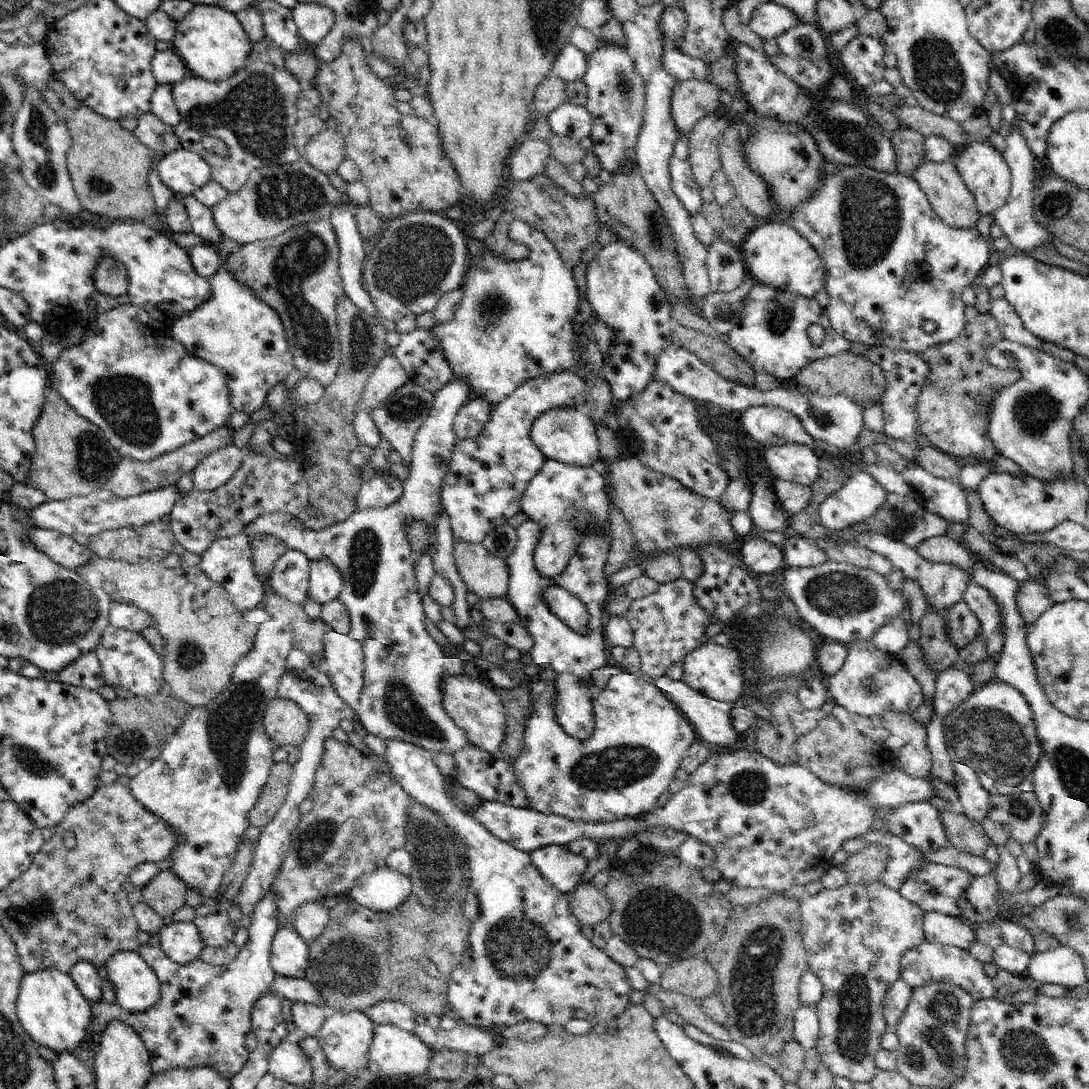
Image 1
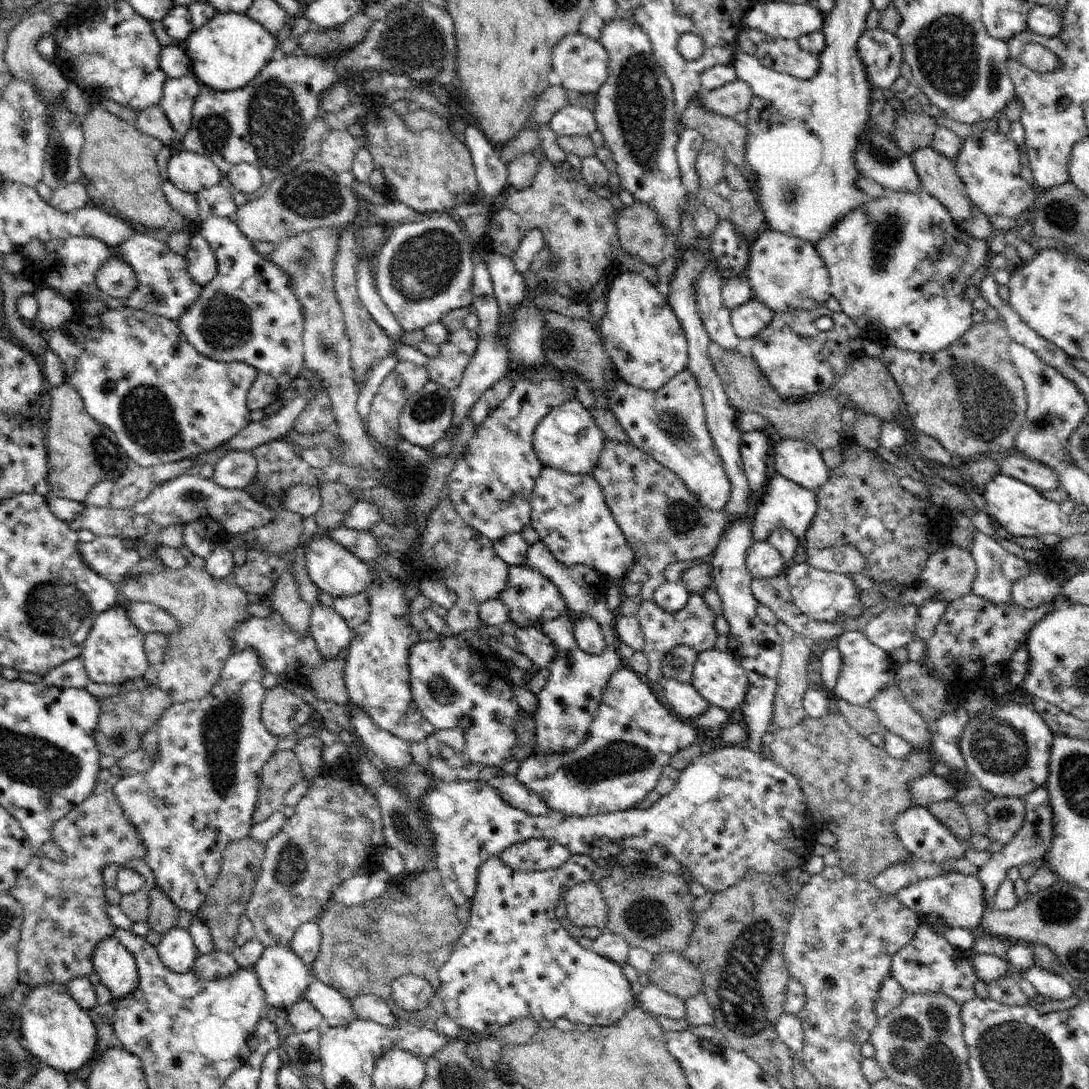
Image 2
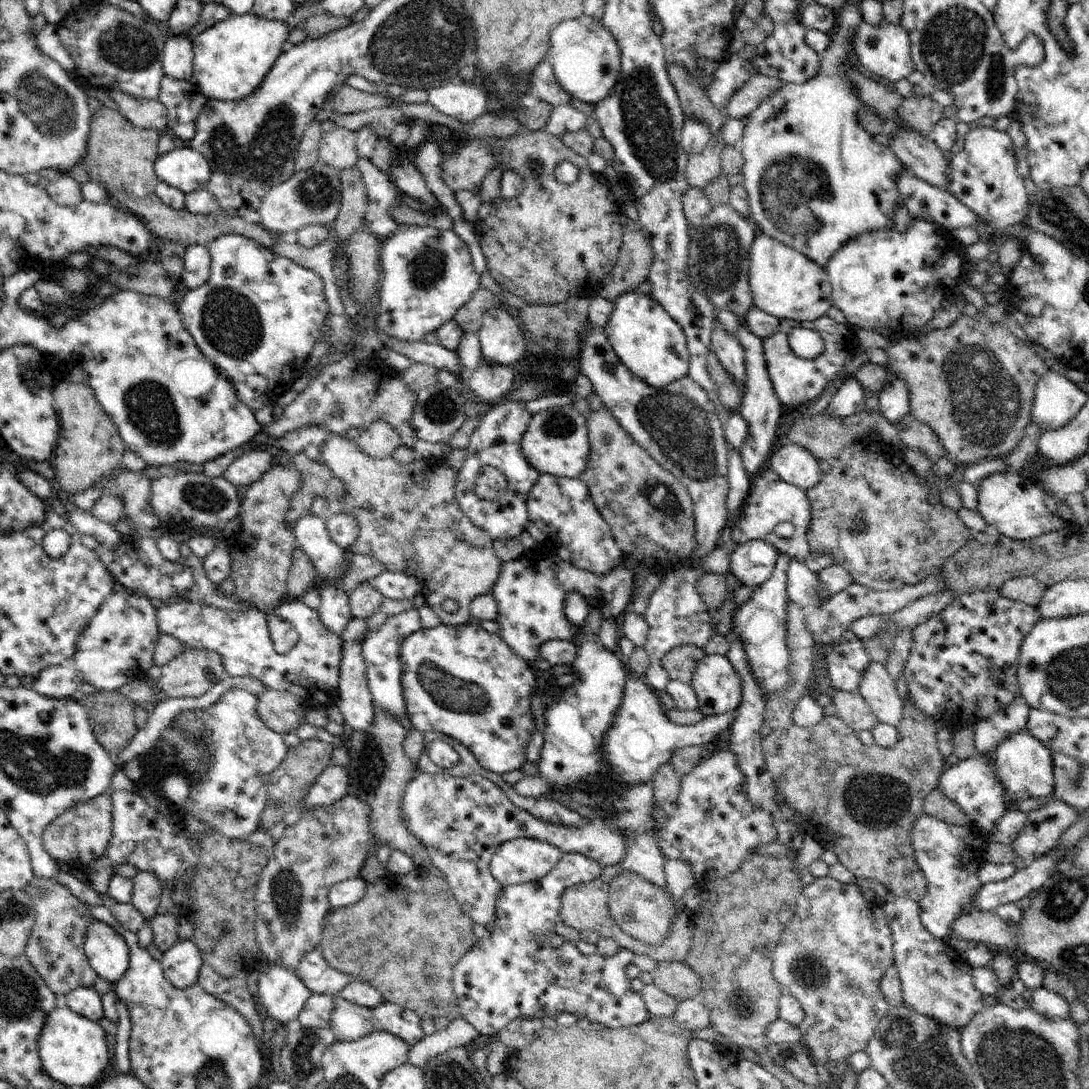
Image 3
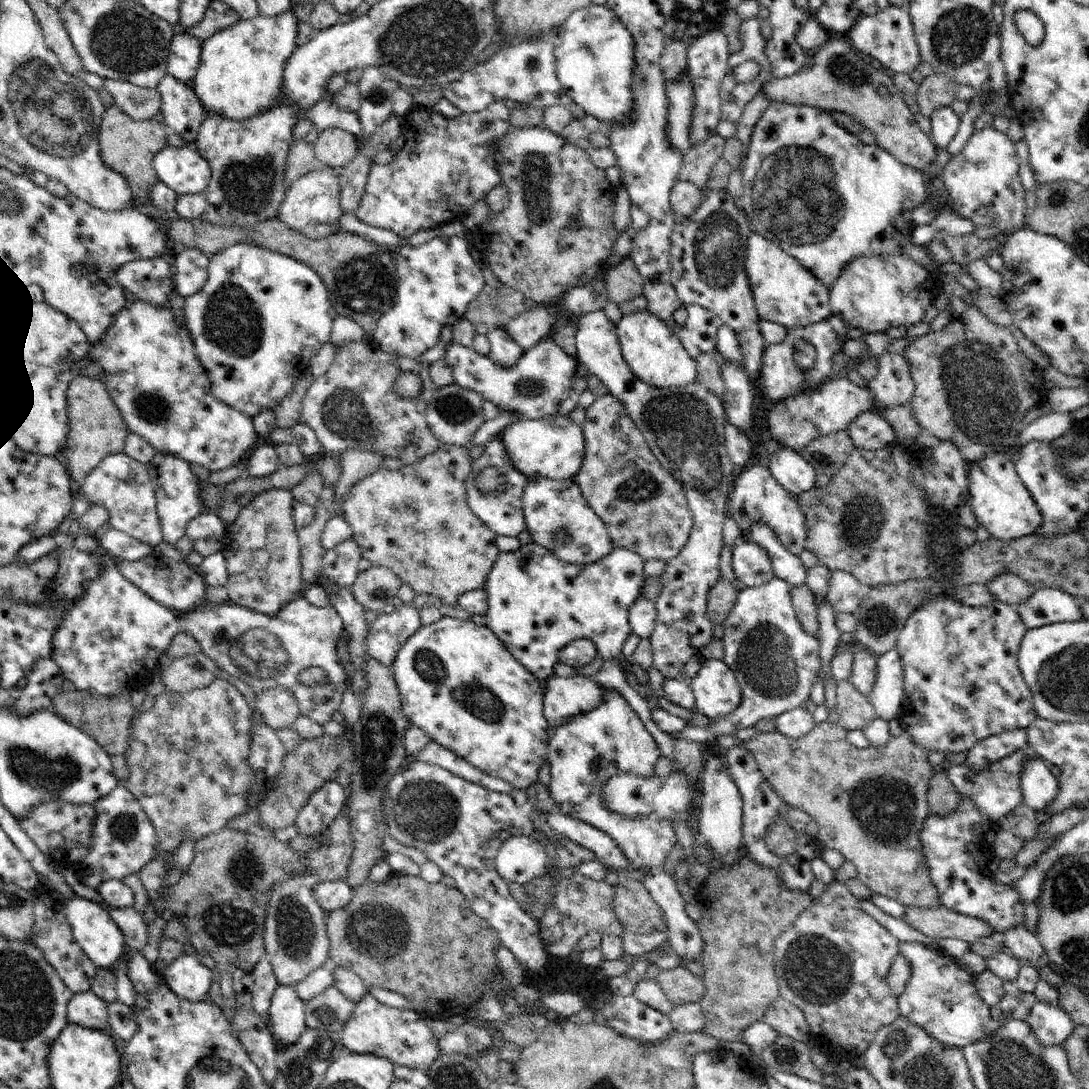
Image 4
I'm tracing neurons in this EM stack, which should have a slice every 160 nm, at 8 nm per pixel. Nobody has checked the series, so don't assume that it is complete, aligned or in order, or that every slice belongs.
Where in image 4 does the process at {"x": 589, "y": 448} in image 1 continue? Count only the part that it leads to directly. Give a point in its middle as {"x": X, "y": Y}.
{"x": 553, "y": 449}

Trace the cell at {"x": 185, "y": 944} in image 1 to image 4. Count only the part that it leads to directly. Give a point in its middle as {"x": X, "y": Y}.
{"x": 189, "y": 979}

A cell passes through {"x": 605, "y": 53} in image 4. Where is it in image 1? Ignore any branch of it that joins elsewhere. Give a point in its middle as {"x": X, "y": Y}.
{"x": 571, "y": 65}

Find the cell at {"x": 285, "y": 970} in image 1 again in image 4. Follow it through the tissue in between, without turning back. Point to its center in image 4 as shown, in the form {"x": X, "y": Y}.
{"x": 287, "y": 1015}

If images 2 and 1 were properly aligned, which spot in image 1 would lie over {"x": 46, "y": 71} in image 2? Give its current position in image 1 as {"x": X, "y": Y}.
{"x": 37, "y": 69}

